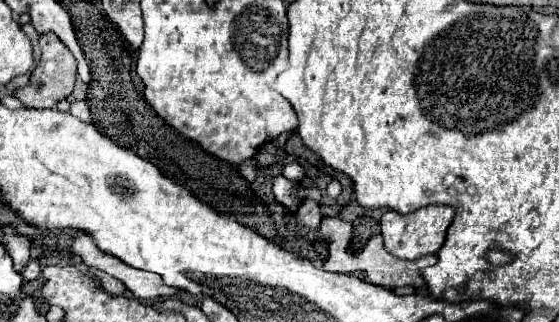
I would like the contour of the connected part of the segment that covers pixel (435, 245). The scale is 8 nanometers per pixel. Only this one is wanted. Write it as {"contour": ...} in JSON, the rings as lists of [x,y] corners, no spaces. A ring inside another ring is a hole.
{"contour":[[[428,205],[408,215],[388,211],[380,221],[384,245],[394,257],[400,259],[420,259],[424,255],[434,255],[438,253],[438,249],[446,239],[446,229],[452,223],[452,217],[454,217],[454,209],[448,205]]]}

